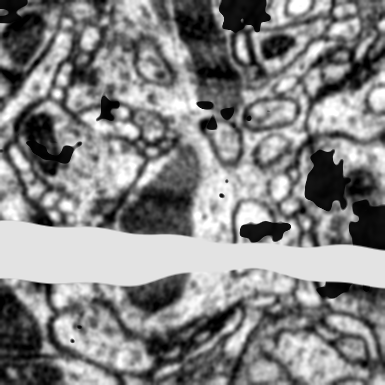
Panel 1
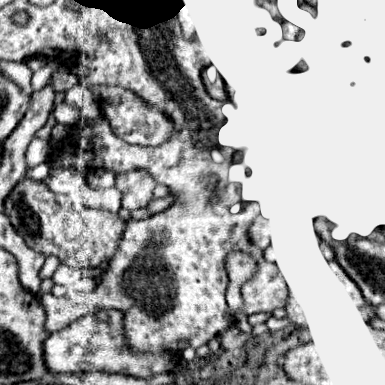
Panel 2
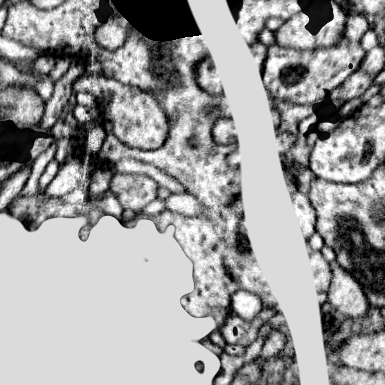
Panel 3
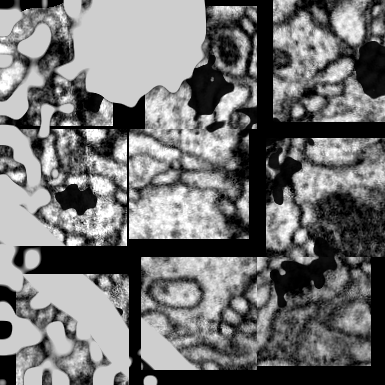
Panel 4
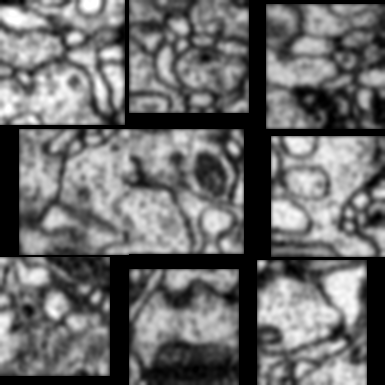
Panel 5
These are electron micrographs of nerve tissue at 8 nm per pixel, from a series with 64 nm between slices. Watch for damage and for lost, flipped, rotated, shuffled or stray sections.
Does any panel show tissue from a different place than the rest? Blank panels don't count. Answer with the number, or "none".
none

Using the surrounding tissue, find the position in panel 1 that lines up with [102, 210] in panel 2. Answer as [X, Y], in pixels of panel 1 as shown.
[120, 141]

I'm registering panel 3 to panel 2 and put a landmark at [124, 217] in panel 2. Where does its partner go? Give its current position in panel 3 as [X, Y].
[127, 216]

